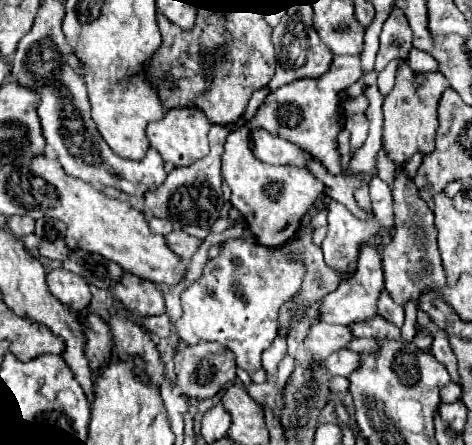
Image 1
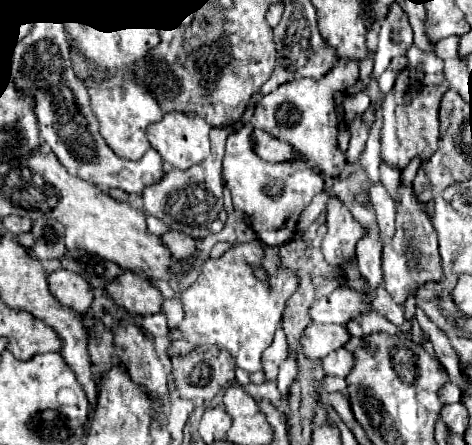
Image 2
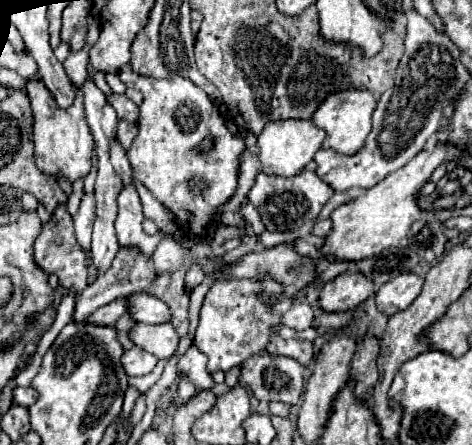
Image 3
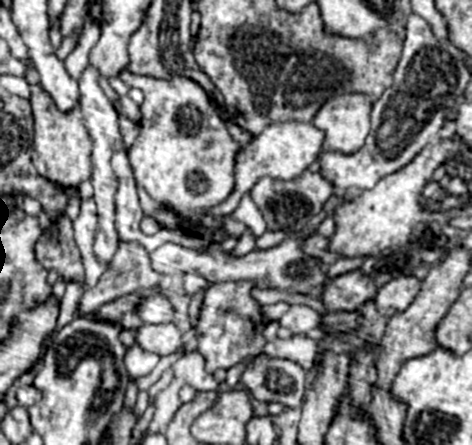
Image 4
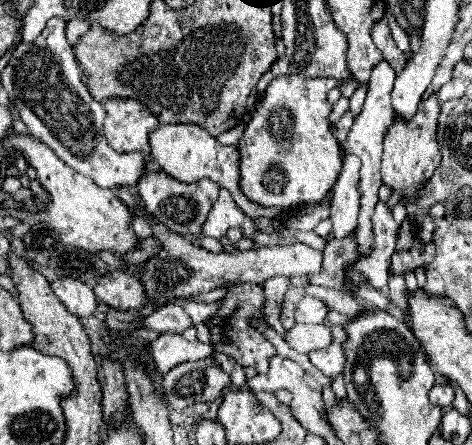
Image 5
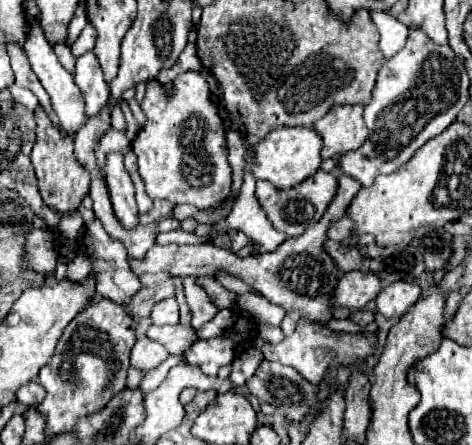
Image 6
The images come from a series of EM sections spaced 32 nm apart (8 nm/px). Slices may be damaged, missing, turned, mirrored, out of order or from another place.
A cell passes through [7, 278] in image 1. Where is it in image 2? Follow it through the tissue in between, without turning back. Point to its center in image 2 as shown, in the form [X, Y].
[21, 283]

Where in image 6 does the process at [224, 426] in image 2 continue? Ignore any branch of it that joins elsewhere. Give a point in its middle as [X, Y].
[264, 441]

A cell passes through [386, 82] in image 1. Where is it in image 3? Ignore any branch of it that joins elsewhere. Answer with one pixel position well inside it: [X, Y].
[76, 67]

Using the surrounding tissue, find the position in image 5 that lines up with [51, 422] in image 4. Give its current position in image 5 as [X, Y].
[420, 422]

